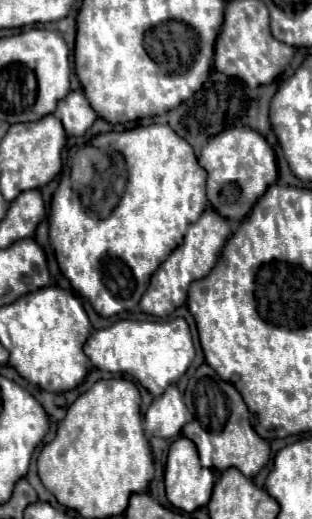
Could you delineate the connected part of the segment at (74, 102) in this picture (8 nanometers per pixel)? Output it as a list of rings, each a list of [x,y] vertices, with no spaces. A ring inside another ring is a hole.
[[[83,90],[69,92],[55,110],[55,116],[63,122],[63,128],[69,136],[83,136],[87,128],[97,120],[95,110],[91,110]]]

